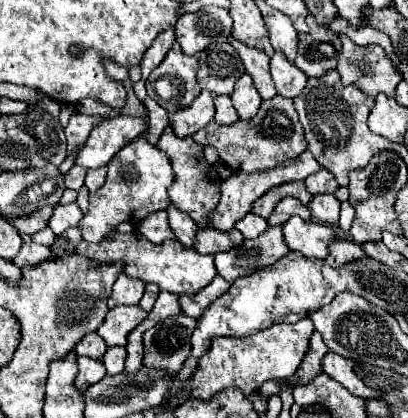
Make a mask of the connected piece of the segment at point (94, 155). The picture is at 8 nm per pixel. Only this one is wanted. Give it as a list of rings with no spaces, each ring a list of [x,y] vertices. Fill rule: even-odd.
[[[118,116],[112,120],[102,120],[94,126],[88,136],[88,142],[76,156],[76,164],[84,168],[100,168],[106,166],[112,156],[130,140],[138,138],[144,132],[144,122],[132,116]]]

